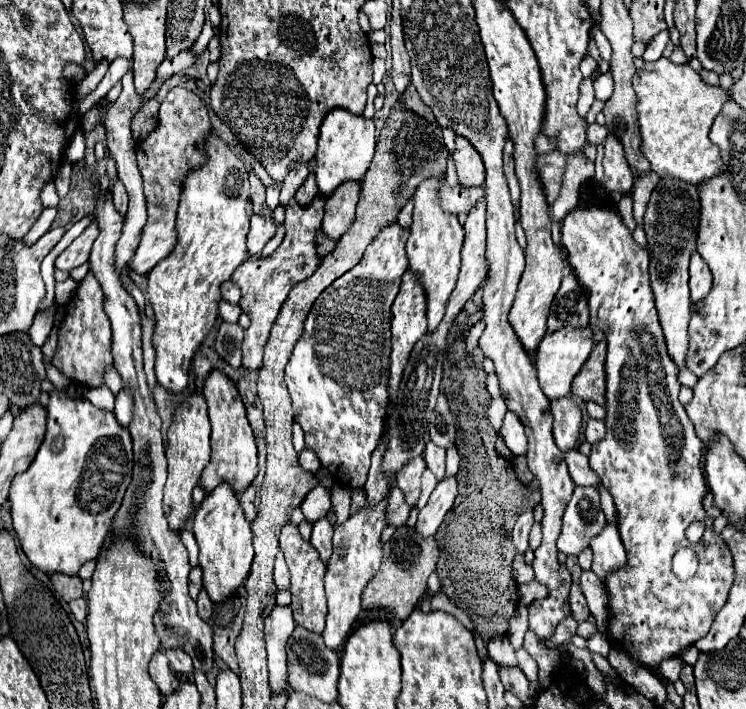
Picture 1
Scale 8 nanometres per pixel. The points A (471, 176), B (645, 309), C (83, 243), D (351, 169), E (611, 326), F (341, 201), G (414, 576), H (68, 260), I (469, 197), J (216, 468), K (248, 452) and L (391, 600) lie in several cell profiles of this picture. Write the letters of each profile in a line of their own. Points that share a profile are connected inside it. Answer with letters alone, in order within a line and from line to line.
A
B E
C H
D
F
G L
I
J K

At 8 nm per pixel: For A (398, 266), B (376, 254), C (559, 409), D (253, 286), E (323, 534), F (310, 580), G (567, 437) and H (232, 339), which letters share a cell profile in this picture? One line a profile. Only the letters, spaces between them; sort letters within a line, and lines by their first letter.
A B
C G
D
E
F
H

